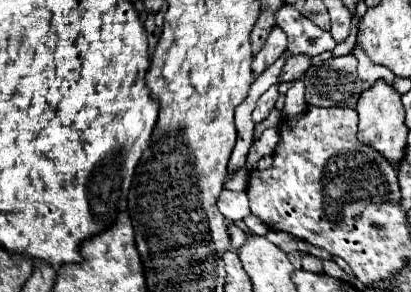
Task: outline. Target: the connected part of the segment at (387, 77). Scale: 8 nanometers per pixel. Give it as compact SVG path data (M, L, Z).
M359 42L355 44L353 54L355 54L355 58L359 60L359 78L361 78L367 86L373 86L373 84L379 82L379 80L383 80L383 82L387 82L387 84L393 84L395 74L393 74L389 68L385 68L385 66L373 64L373 62L367 58L367 54L363 54L363 48L359 46Z

